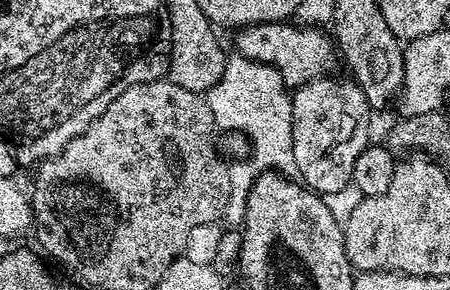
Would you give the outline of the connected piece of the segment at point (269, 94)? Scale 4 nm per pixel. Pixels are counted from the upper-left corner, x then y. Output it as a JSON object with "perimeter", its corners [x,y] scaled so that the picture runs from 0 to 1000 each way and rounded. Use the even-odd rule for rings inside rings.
{"perimeter":[[[529,183],[516,186],[500,224],[491,272],[462,307],[460,366],[480,441],[498,455],[533,455],[549,469],[558,548],[511,579],[511,693],[502,707],[498,766],[513,783],[538,779],[551,666],[578,597],[604,590],[649,607],[658,590],[651,538],[651,390],[640,297],[624,259],[598,221],[553,207]],[[564,548],[564,555],[558,555]]]}

